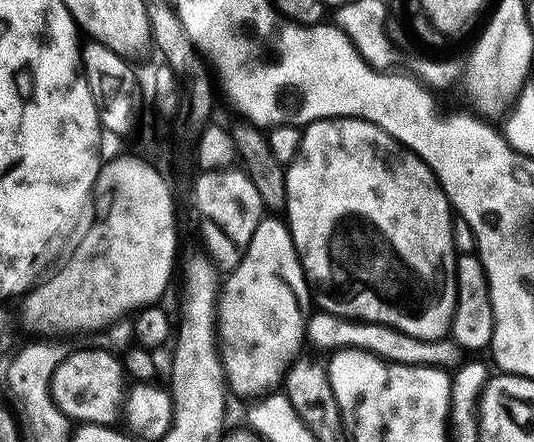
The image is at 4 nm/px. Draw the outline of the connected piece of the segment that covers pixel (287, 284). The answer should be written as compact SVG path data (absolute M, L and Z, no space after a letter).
M265 217L261 219L258 229L254 229L254 237L250 237L250 245L246 245L242 248L242 254L244 255L240 259L240 264L233 269L229 275L223 280L220 288L220 294L218 296L218 302L216 304L216 329L218 332L218 346L220 349L220 359L224 362L224 377L227 386L231 388L233 392L236 391L240 395L256 395L252 397L260 397L265 393L271 392L273 389L281 386L285 373L288 372L288 367L294 360L301 354L300 346L305 346L306 343L306 311L303 311L300 306L304 302L309 302L310 288L308 286L308 279L304 275L304 266L300 264L300 258L296 252L296 246L292 240L292 234L288 228L287 222L283 218L271 219L271 217Z

